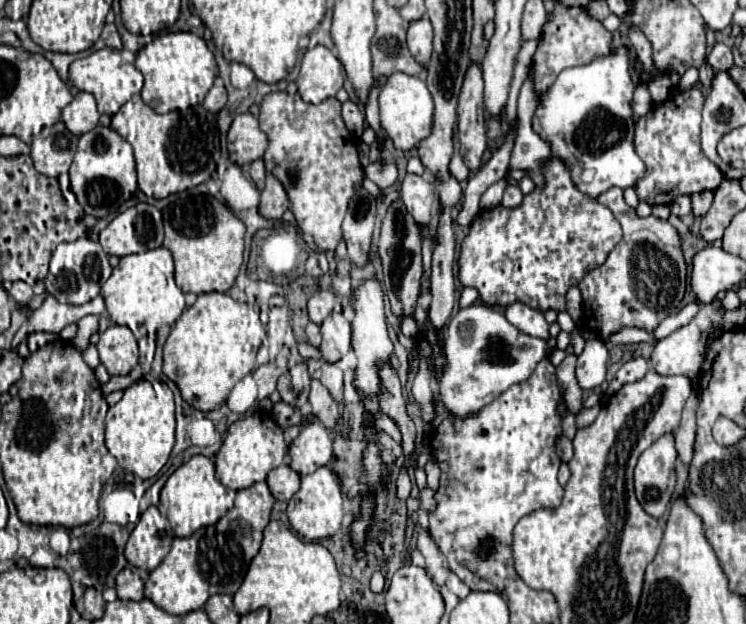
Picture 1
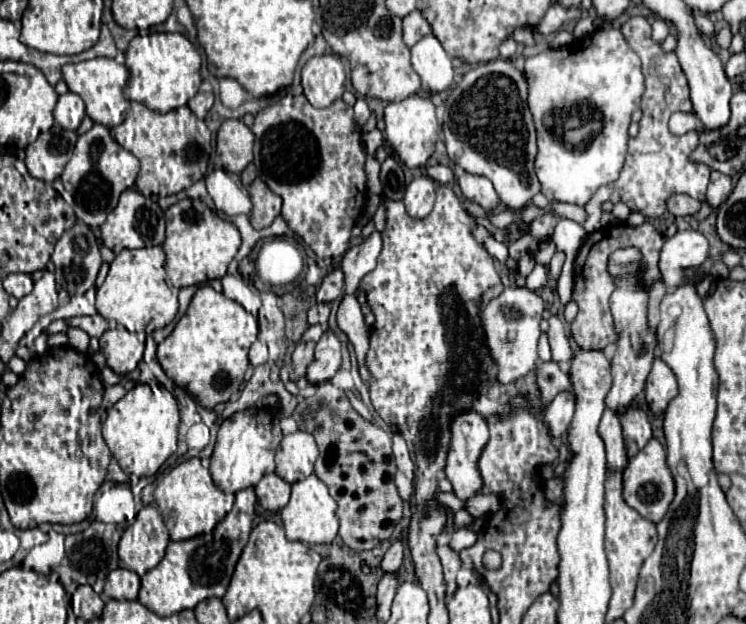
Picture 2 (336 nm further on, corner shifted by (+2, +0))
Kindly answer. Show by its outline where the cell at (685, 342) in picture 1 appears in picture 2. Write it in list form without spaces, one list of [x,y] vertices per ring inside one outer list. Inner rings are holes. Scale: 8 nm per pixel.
[[[655,358],[645,386],[647,404],[655,414],[663,414],[673,396],[677,396],[677,380],[673,370],[661,358]]]

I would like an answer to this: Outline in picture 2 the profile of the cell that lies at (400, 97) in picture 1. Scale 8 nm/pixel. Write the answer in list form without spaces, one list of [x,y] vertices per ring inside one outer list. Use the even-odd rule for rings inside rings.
[[[413,94],[401,102],[389,102],[385,106],[385,138],[391,142],[395,154],[407,168],[417,168],[427,162],[435,152],[435,142],[439,138],[439,122],[431,98]]]

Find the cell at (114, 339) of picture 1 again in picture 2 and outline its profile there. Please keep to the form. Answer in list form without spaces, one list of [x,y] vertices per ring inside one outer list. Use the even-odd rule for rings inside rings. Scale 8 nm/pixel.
[[[109,328],[99,338],[99,344],[107,366],[121,376],[133,372],[143,358],[143,344],[125,328]]]

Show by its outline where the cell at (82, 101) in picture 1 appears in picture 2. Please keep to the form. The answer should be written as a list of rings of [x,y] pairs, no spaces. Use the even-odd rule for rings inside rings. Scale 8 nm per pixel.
[[[73,92],[59,96],[59,102],[53,110],[53,116],[61,128],[77,130],[81,120],[85,118],[85,104],[83,104],[81,96],[77,96]]]

